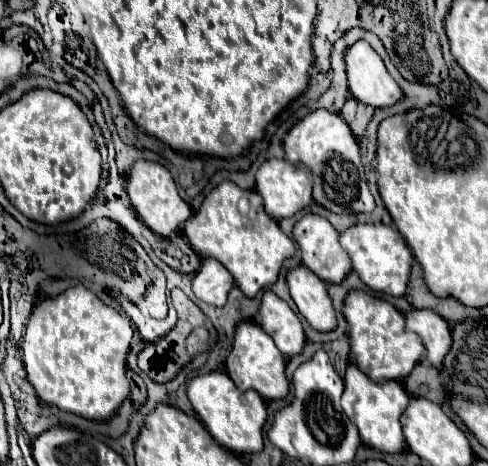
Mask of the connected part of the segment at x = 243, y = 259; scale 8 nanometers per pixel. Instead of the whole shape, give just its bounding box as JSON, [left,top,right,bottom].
[184,182,294,298]

